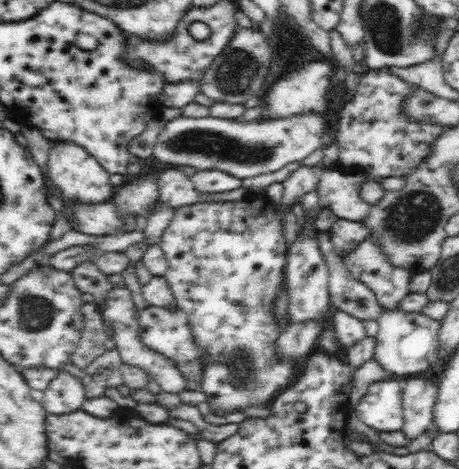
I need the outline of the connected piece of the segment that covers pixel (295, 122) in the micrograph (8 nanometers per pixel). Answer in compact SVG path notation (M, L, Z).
M314 112L280 120L256 119L252 122L181 115L162 128L153 147L153 158L173 167L192 166L196 170L221 170L239 179L254 178L308 158L320 146L324 131L332 127L327 116Z

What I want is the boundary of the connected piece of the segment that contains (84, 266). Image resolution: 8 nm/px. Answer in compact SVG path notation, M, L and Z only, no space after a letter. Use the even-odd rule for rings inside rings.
M86 260L80 266L76 266L74 270L70 270L70 275L81 293L92 294L92 302L98 307L102 306L102 302L106 300L106 294L114 288L107 275L100 272L92 260Z

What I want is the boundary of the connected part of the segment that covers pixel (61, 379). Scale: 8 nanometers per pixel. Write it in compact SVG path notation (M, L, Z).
M58 371L58 376L46 390L31 389L31 395L46 409L48 415L76 412L86 400L83 383L64 371Z

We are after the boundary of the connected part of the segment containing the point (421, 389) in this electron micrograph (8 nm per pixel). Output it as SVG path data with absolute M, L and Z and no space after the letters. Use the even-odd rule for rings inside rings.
M406 376L402 381L403 398L403 427L401 431L405 438L423 441L426 432L433 427L433 410L436 397L439 391L439 385L424 377Z

